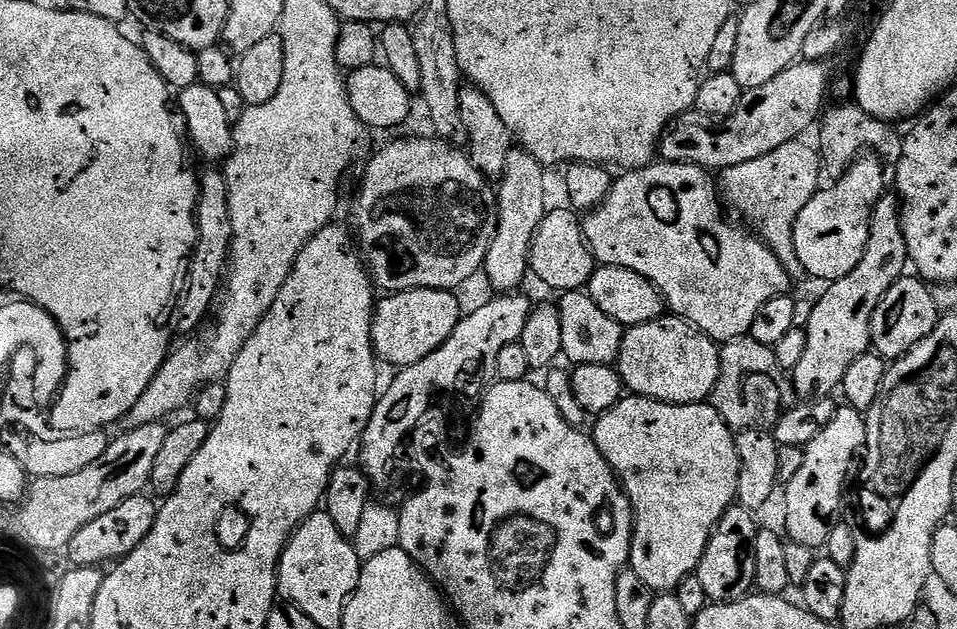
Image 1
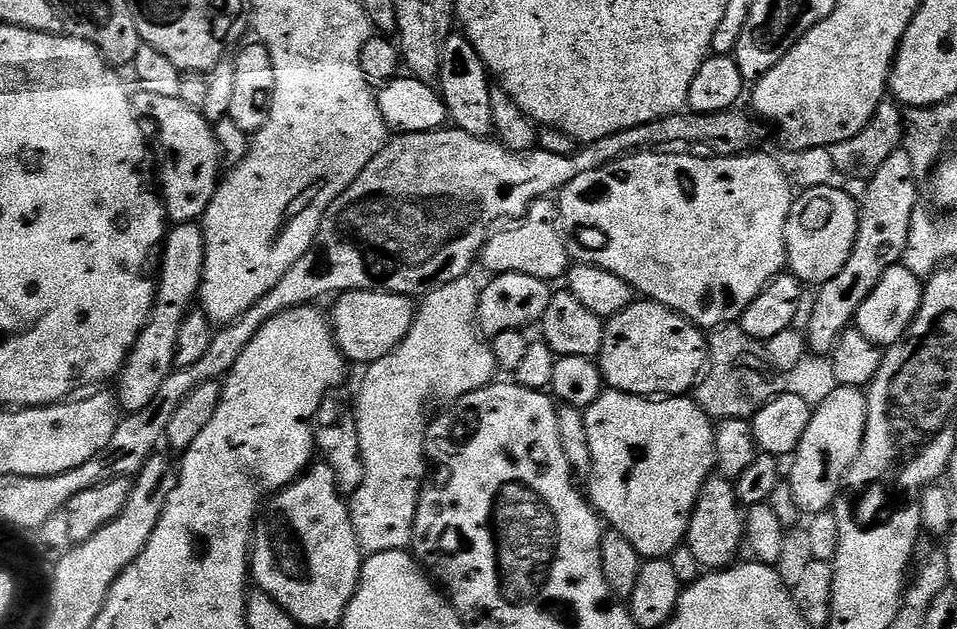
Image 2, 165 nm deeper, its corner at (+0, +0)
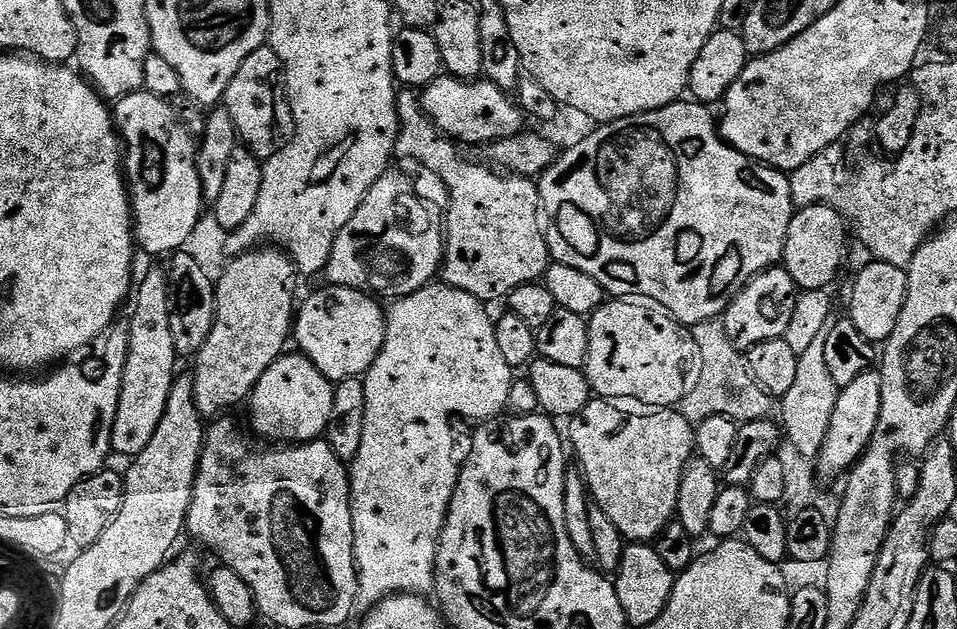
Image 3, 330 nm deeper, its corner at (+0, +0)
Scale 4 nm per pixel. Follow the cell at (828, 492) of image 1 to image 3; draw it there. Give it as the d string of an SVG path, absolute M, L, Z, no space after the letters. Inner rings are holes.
M869 370L858 374L858 378L850 382L850 386L840 389L840 397L830 418L830 430L820 451L818 472L821 477L843 477L859 461L867 450L872 435L876 433L881 410L882 378L879 371Z

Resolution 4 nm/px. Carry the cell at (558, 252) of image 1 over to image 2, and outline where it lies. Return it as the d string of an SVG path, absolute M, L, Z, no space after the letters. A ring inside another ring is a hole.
M548 198L537 200L527 213L526 219L520 223L508 226L505 232L493 231L488 237L488 243L484 245L482 264L485 264L492 274L517 272L547 282L555 282L559 276L561 279L570 267L570 257L568 245L558 227L557 205Z

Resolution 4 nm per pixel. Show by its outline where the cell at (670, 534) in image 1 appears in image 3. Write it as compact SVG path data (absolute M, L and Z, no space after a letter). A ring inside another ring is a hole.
M593 398L588 401L587 406L581 410L577 416L571 417L568 428L567 439L570 441L570 448L576 451L576 456L584 466L583 475L588 482L588 490L595 507L601 508L610 518L610 522L616 527L617 532L628 542L652 542L659 537L667 524L671 524L676 516L676 507L678 506L678 488L682 486L682 474L688 461L693 459L694 449L696 447L696 434L694 431L693 421L688 420L680 413L679 410L648 410L645 416L639 416L638 413L632 412L627 416L623 412L623 407L617 406L613 401L607 398Z

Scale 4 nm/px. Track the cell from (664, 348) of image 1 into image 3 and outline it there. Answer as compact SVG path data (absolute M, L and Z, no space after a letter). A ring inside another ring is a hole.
M621 296L601 304L588 320L588 337L586 375L593 393L600 398L613 402L637 400L652 410L668 410L694 390L698 374L702 374L702 354L698 354L698 342L692 337L691 327L675 320L660 303L645 296Z

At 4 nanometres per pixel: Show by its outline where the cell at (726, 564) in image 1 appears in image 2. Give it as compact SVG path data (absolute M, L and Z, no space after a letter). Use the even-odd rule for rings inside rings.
M719 474L709 476L700 491L700 497L692 511L691 522L688 524L686 546L694 550L694 558L698 558L701 569L723 570L735 563L740 547L745 547L744 518L740 500L736 496L733 481L724 479Z

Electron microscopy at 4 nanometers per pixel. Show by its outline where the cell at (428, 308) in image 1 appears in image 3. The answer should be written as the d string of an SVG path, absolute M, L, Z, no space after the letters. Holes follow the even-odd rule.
M323 287L301 308L299 305L294 320L295 343L296 340L300 343L299 351L327 380L339 382L351 376L363 377L384 345L388 325L385 309L380 309L381 301L375 295L359 288Z

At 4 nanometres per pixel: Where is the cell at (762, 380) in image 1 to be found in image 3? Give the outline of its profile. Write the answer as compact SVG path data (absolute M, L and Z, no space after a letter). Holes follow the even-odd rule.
M719 319L703 320L691 325L692 337L698 342L698 354L702 354L702 374L694 390L681 400L678 410L685 418L699 422L711 416L728 416L737 422L758 420L769 415L773 397L756 380L748 357L730 342L723 323Z

